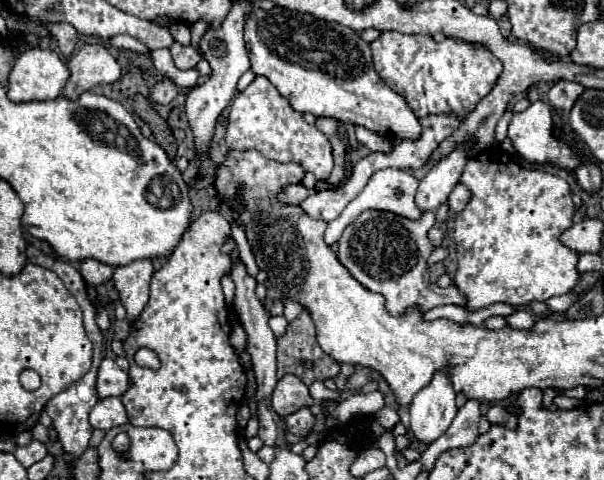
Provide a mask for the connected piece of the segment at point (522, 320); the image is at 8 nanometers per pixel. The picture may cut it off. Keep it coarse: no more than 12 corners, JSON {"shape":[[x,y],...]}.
{"shape":[[516,308],[506,316],[508,326],[528,330],[534,326],[532,314]]}

